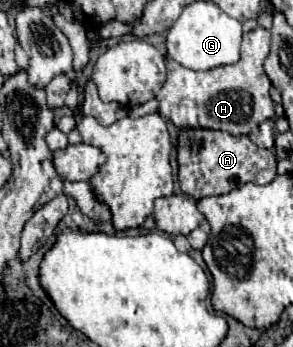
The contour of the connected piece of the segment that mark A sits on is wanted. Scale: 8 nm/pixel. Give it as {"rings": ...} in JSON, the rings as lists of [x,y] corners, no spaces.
{"rings":[[[182,128],[178,134],[178,182],[184,194],[200,200],[204,196],[228,194],[248,182],[268,184],[276,178],[274,152],[256,146],[248,136],[232,136],[210,128]]]}

